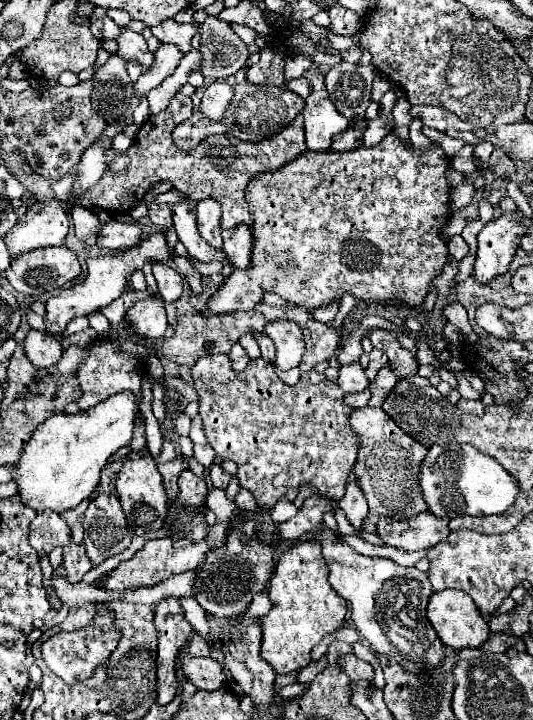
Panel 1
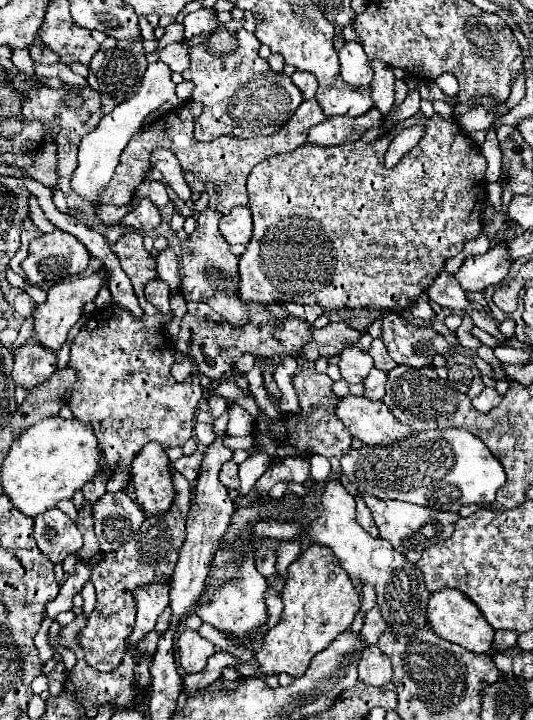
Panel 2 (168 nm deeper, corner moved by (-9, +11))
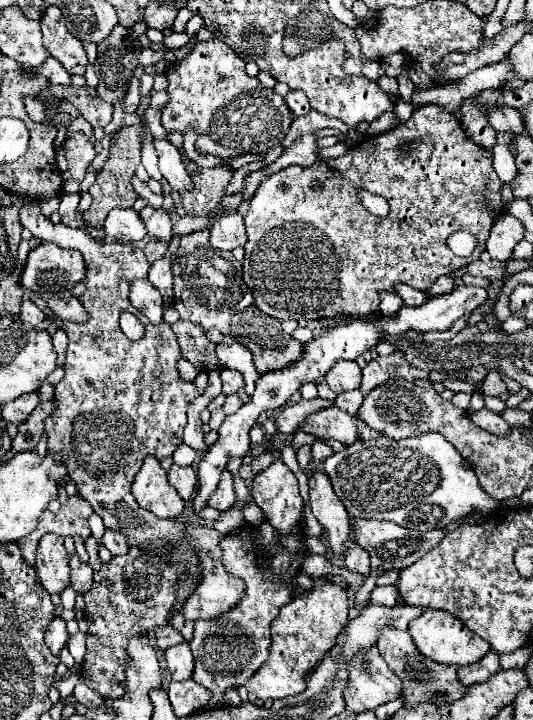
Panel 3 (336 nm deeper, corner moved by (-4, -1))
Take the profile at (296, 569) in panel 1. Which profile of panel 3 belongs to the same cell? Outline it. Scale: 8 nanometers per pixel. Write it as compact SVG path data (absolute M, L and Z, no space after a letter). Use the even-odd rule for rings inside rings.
M323 578L315 580L313 590L295 596L289 604L281 606L277 618L271 624L271 656L259 672L247 682L247 692L253 692L257 698L277 700L305 690L305 676L321 664L321 656L333 648L341 628L347 624L349 600L347 592L341 586L335 586Z

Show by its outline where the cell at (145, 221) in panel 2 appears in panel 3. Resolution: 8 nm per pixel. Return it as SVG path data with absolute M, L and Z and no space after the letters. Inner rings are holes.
M145 206L141 210L141 218L147 226L149 236L155 236L159 240L169 240L171 238L171 216L165 208Z

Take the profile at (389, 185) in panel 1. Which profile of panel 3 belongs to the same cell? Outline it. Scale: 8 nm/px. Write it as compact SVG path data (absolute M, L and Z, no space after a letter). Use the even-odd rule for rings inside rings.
M425 104L417 108L405 124L365 138L339 158L317 162L309 168L289 166L263 180L245 214L247 244L243 280L255 296L255 306L277 320L319 320L341 314L375 314L379 310L379 290L391 292L399 282L427 290L439 276L479 260L491 226L505 212L501 200L503 184L505 182L501 182L493 170L493 152L475 144L451 112L445 112L445 108L437 104ZM405 142L409 142L409 150L399 152ZM331 168L337 168L339 174L333 174ZM313 180L319 180L323 190L313 192ZM357 186L387 198L389 214L379 218L363 208L357 196ZM457 230L469 230L479 240L477 248L467 258L455 256L445 242L447 236Z

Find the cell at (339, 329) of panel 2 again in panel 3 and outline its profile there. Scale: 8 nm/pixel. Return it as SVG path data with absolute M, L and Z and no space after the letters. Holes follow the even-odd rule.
M249 306L249 308L245 308L245 312L237 312L237 316L233 316L231 334L235 336L235 340L241 340L241 344L245 344L245 348L249 348L253 352L253 362L257 366L257 372L285 368L291 362L299 360L301 352L303 352L301 342L297 342L289 334L285 334L281 328L281 322L273 320L271 316L265 316L257 306Z

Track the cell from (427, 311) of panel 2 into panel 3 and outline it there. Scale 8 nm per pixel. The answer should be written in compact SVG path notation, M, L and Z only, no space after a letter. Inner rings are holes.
M381 290L379 292L379 310L383 312L383 314L393 314L393 310L397 310L397 308L401 308L403 306L403 302L401 302L401 298L395 294L395 292L385 292L385 290Z

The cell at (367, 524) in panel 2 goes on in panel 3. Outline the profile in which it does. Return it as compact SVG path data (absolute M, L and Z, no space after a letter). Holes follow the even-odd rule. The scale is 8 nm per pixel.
M353 540L349 542L349 550L347 550L347 556L345 556L345 568L349 572L357 572L357 574L363 574L363 576L369 574L369 556Z

